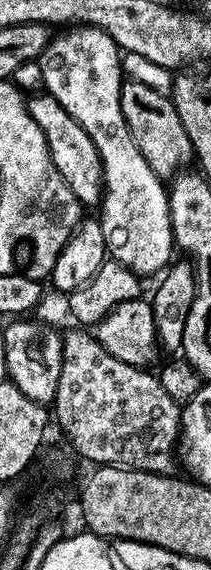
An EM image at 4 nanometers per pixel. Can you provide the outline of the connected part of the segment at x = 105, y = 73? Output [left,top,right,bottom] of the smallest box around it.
[37,25,176,275]

